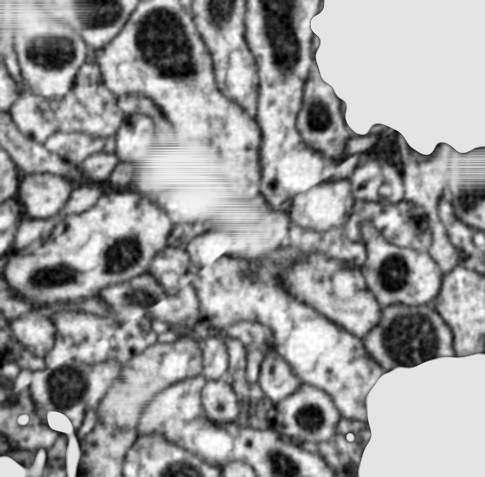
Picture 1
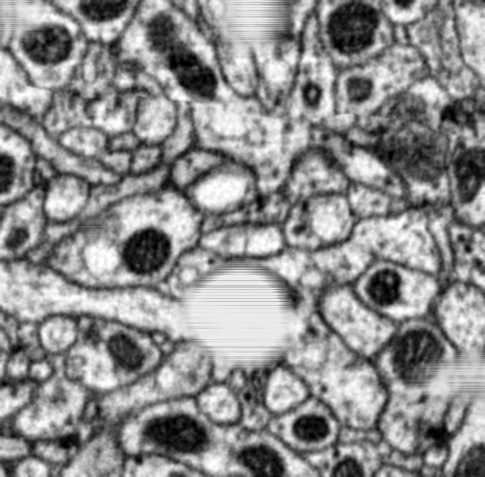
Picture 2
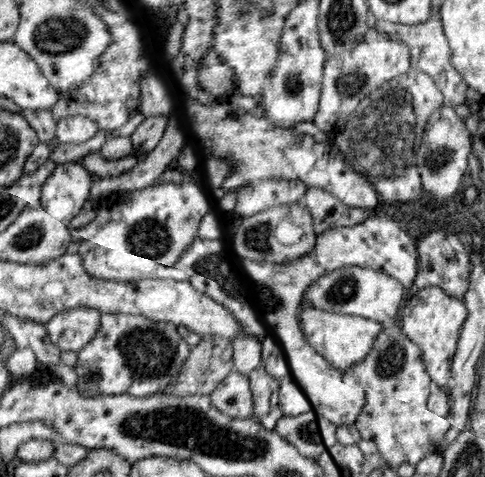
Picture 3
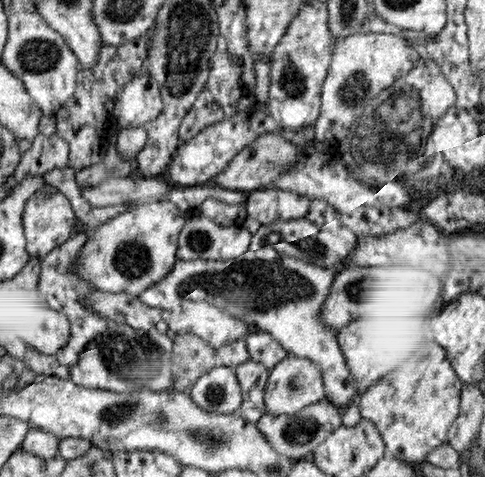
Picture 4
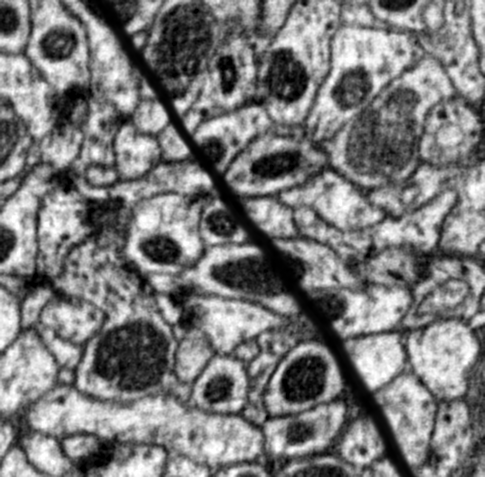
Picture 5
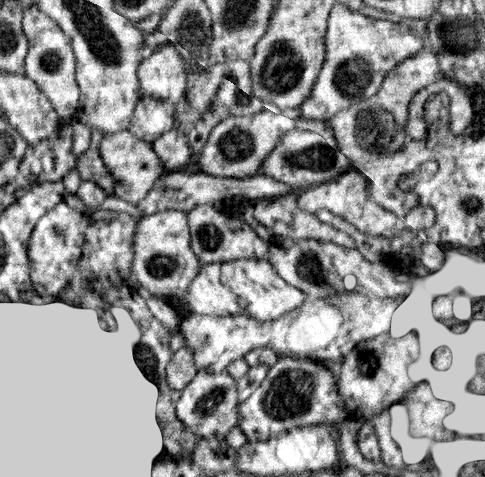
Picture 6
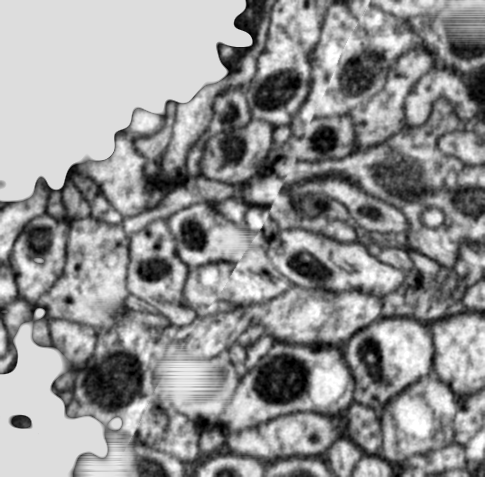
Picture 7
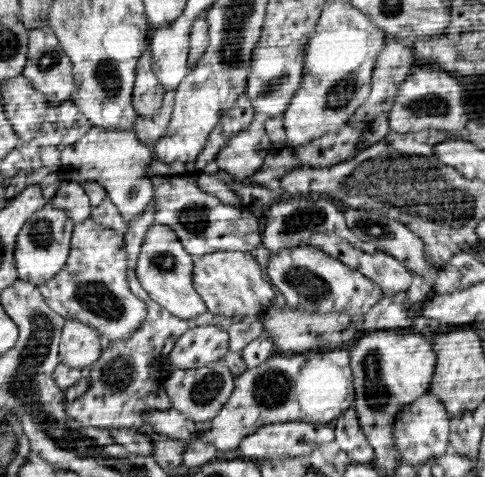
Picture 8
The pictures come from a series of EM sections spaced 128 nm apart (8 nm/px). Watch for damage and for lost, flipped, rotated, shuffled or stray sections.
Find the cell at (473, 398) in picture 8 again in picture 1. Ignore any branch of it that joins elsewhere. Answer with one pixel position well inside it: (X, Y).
(465, 303)

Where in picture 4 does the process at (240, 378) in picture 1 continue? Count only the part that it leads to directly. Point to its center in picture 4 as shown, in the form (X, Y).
(254, 377)

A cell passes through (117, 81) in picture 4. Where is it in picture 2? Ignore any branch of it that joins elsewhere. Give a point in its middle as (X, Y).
(111, 104)

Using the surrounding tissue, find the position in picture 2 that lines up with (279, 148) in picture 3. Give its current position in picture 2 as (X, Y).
(312, 149)

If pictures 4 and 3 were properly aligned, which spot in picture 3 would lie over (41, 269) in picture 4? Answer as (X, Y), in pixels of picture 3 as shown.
(77, 262)

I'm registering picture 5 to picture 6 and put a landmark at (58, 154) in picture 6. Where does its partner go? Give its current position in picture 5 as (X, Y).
(58, 144)

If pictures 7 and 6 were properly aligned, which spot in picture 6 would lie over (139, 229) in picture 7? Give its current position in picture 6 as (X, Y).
(151, 225)

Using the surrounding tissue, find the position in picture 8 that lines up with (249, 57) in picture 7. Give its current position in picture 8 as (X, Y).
(254, 48)

